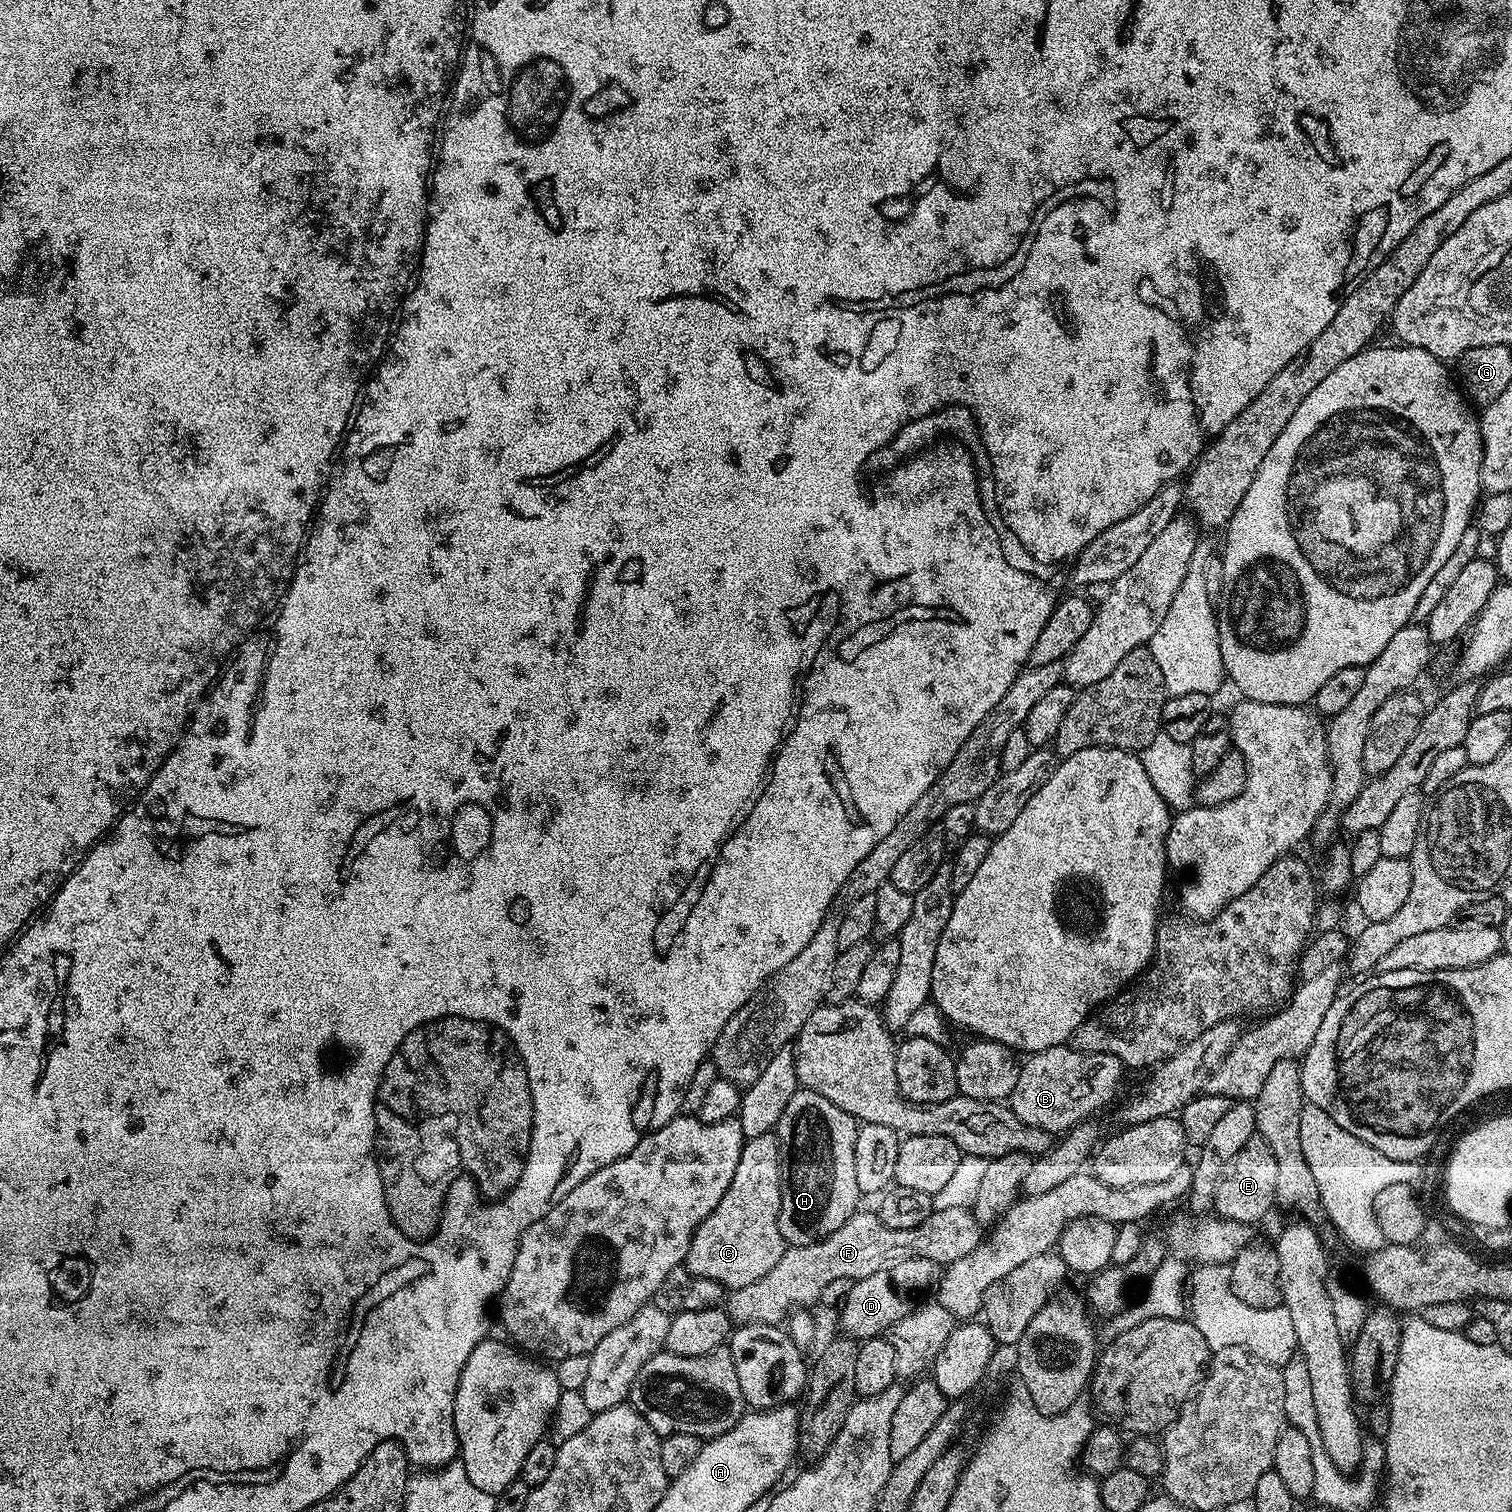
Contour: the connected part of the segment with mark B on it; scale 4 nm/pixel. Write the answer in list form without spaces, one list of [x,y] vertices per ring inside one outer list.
[[[1063,1044],[1033,1052],[1021,1063],[1018,1082],[1014,1082],[1010,1097],[1011,1115],[1027,1128],[1063,1134],[1080,1121],[1089,1119],[1096,1114],[1092,1112],[1111,1100],[1124,1072],[1126,1066],[1114,1054],[1080,1053]]]

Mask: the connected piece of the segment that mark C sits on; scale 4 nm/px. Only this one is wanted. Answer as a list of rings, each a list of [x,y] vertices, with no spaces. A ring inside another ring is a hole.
[[[775,1131],[766,1134],[758,1134],[758,1138],[750,1138],[744,1141],[744,1149],[738,1158],[738,1166],[734,1169],[734,1178],[730,1178],[730,1186],[726,1186],[726,1194],[722,1194],[722,1202],[718,1202],[718,1206],[714,1206],[714,1210],[710,1213],[701,1224],[696,1228],[696,1233],[692,1235],[692,1241],[688,1247],[688,1253],[684,1259],[683,1267],[690,1270],[690,1274],[694,1274],[698,1278],[710,1278],[714,1282],[718,1282],[725,1290],[735,1290],[742,1286],[750,1286],[750,1282],[758,1282],[758,1278],[762,1278],[762,1274],[766,1274],[771,1270],[778,1258],[782,1258],[785,1250],[784,1239],[780,1233],[778,1226],[778,1214],[780,1213],[780,1147],[776,1141]]]

